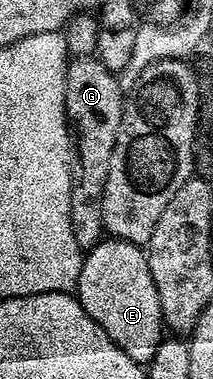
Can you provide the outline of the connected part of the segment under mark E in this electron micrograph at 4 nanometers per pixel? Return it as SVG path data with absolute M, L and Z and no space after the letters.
M102 239L97 242L94 249L84 254L75 296L78 303L87 311L99 327L120 349L131 359L148 363L153 360L155 351L163 339L163 322L161 320L161 308L159 307L159 295L155 291L155 279L151 279L151 267L146 250L135 243L127 243L116 239Z

